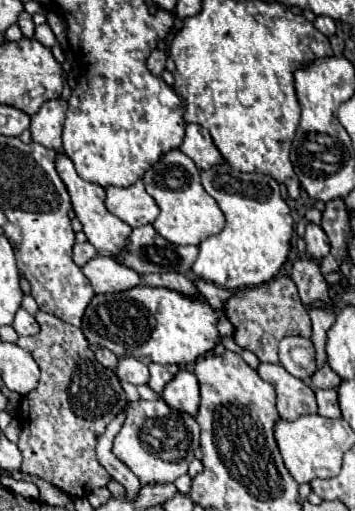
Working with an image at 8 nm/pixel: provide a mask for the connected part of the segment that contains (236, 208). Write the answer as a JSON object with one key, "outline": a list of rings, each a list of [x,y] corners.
{"outline":[[[227,163],[201,171],[201,181],[225,213],[227,225],[221,233],[207,237],[199,245],[193,273],[207,283],[227,289],[257,287],[271,281],[287,261],[293,235],[293,217],[281,199],[279,183],[269,175],[233,171]]]}

